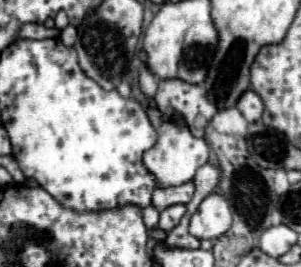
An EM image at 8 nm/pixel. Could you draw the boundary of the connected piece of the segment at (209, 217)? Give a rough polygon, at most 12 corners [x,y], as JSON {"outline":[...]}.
{"outline":[[210,193],[190,219],[196,239],[216,239],[230,229],[226,199]]}

